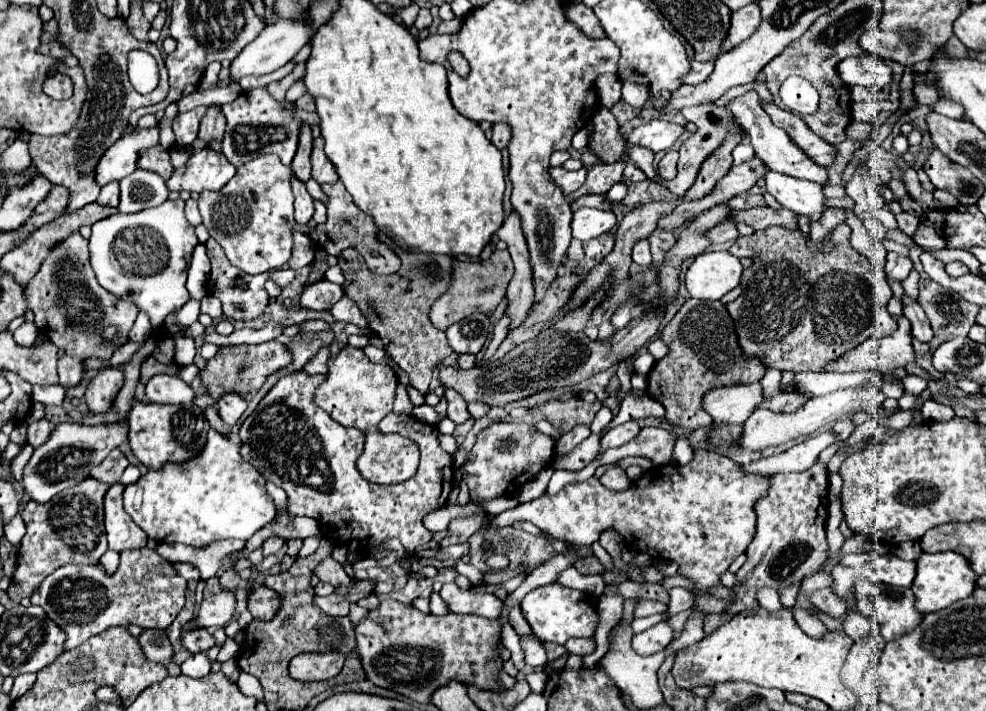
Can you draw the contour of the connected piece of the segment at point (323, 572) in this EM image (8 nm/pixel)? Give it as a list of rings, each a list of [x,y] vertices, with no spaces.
[[[332,557],[324,559],[324,561],[314,569],[314,573],[318,575],[320,581],[330,583],[330,585],[336,587],[336,589],[340,589],[340,587],[350,587],[350,585],[352,585],[352,577],[346,575],[342,563],[334,561]]]

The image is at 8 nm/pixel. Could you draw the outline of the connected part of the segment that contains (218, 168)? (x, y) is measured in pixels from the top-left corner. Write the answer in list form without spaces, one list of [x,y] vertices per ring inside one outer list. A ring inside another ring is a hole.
[[[202,149],[200,153],[194,153],[188,159],[184,169],[176,169],[166,181],[166,185],[170,191],[220,191],[220,187],[224,187],[234,175],[236,167],[228,163],[222,153]]]

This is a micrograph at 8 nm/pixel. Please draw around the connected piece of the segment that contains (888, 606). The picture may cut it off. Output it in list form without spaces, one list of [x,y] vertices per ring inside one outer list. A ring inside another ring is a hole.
[[[856,579],[854,595],[856,595],[858,611],[866,619],[874,619],[880,625],[886,643],[892,641],[892,639],[898,639],[900,635],[910,633],[922,621],[922,613],[918,613],[914,609],[914,595],[906,587],[892,587],[892,585],[884,585],[884,583],[874,585],[874,583],[866,581],[866,579]]]

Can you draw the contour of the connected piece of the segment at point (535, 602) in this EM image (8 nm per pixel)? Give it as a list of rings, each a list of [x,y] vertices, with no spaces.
[[[550,583],[530,591],[530,595],[526,595],[522,601],[522,615],[540,641],[552,641],[560,645],[564,645],[570,637],[592,637],[598,625],[598,613],[590,601],[586,601],[580,591],[568,589],[560,583]]]

